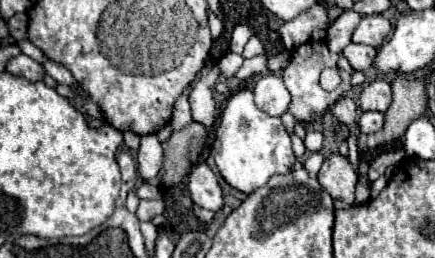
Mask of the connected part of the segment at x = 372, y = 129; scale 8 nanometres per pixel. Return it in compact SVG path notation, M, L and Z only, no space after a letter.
M362 112L358 118L358 128L362 134L376 134L384 126L382 112Z

